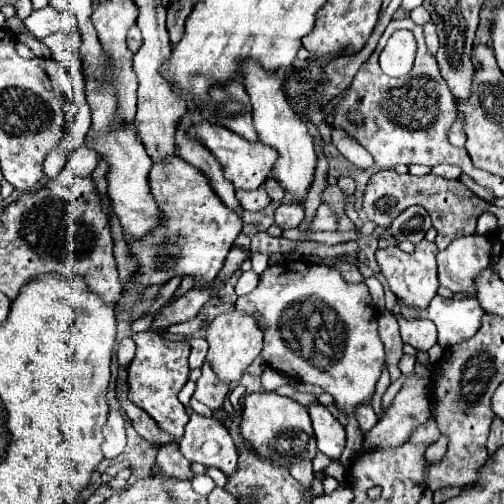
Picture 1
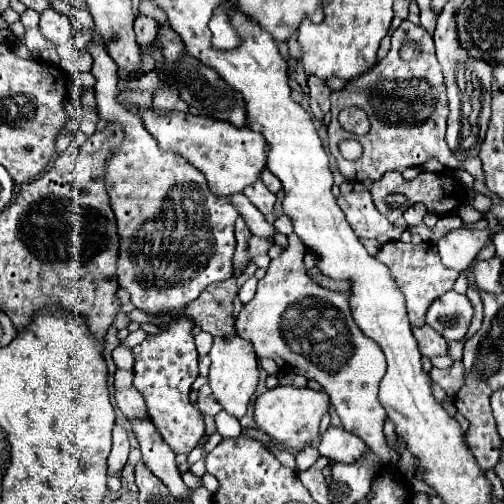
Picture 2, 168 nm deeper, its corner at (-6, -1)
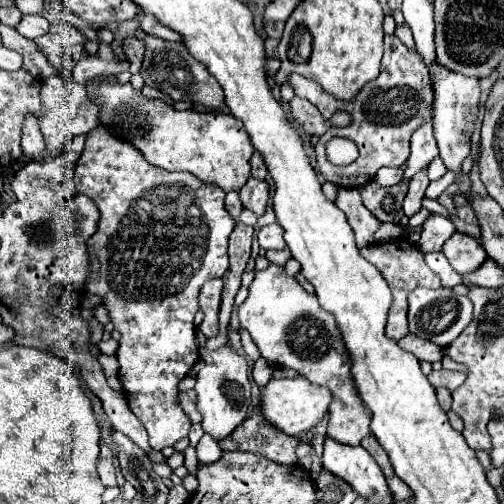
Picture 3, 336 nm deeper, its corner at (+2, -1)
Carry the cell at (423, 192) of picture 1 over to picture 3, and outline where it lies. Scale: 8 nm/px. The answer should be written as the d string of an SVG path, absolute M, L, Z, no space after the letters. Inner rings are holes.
M368 181L364 187L358 187L358 191L362 195L364 207L368 207L368 211L372 211L376 219L390 221L396 217L398 209L402 207L402 201L408 191L408 183L400 183L394 187L382 187L374 181Z

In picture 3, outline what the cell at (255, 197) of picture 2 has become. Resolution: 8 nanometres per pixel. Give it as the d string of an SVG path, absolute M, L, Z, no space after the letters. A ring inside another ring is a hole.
M250 177L250 179L246 181L246 185L240 189L242 205L248 207L250 211L254 211L258 217L264 215L266 205L268 205L268 187L270 187L268 181Z

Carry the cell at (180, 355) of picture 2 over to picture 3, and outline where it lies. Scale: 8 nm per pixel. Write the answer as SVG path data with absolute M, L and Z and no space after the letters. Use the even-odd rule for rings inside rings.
M96 127L92 129L88 135L86 135L86 145L84 145L84 151L76 163L76 169L74 169L74 185L76 185L76 191L80 191L82 195L88 195L98 211L100 211L100 219L98 219L98 227L96 227L96 233L90 237L87 241L88 249L94 249L94 253L89 250L89 259L91 263L96 257L96 271L92 273L92 276L87 278L86 291L102 297L102 305L108 309L108 315L110 315L110 321L114 323L114 329L120 331L120 347L116 351L116 357L118 357L118 363L120 363L120 371L118 371L118 379L122 383L122 389L124 389L124 395L126 395L126 401L128 401L128 407L130 411L140 419L140 423L146 427L148 435L150 435L150 447L156 449L156 451L162 451L164 447L168 445L174 445L178 439L182 437L188 437L188 429L190 429L190 419L184 419L184 413L180 411L180 405L176 401L176 395L178 395L178 383L190 373L190 369L194 367L194 363L200 359L198 355L198 345L196 345L196 325L194 325L194 315L198 311L198 293L200 293L200 287L208 281L208 279L214 279L214 277L222 277L228 269L228 251L226 251L226 245L228 245L228 237L232 233L232 227L236 225L236 221L232 219L232 215L226 211L224 207L224 191L216 185L210 185L210 183L204 183L200 181L196 175L192 173L170 173L166 169L160 169L160 167L154 167L150 165L148 161L144 161L142 153L136 151L130 143L126 141L120 141L118 137L110 135L104 127Z

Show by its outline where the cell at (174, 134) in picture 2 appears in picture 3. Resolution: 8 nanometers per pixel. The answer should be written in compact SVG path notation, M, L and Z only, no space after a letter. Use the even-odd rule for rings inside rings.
M116 75L94 77L98 85L94 95L88 95L92 103L100 107L98 123L106 127L118 139L134 143L144 159L166 171L196 173L204 183L214 183L224 191L240 191L250 177L250 155L254 151L244 125L228 113L200 113L200 111L176 111L160 99L148 99L132 83L114 81Z

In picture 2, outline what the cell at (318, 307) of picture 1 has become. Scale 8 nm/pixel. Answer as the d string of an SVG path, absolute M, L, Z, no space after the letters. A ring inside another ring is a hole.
M294 233L288 235L288 249L278 257L272 259L268 265L266 275L258 281L258 291L252 301L244 305L240 315L236 317L236 333L244 339L248 339L258 357L276 359L276 365L282 373L294 373L306 375L308 379L318 381L324 391L330 395L330 401L342 421L342 427L354 435L358 435L374 453L380 455L382 463L392 463L392 467L398 463L400 455L386 447L386 437L382 433L382 425L386 419L386 411L382 403L378 403L378 383L384 377L386 371L386 359L380 351L378 343L368 339L352 319L352 309L348 303L348 291L332 291L322 285L318 285L306 271L302 263L302 245L300 239L296 239ZM292 325L310 325L308 331L302 331L298 337L292 337Z

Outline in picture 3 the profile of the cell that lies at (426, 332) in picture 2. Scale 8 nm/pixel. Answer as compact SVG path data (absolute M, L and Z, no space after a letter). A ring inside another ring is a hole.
M406 335L404 339L398 341L398 345L416 355L416 359L420 361L428 361L428 363L434 363L434 361L440 361L442 359L442 349L438 345L434 345L432 341L426 341L426 339L420 339L416 335Z

